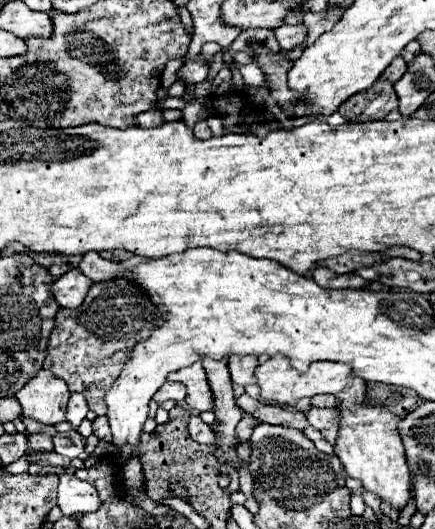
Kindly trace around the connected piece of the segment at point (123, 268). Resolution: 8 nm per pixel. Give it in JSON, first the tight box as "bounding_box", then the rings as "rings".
{"bounding_box":[80,252,146,282],"rings":[[[88,252],[82,256],[80,262],[80,270],[92,280],[92,282],[100,282],[100,280],[110,280],[110,278],[118,278],[124,272],[132,270],[134,266],[146,262],[146,258],[142,256],[132,256],[124,262],[116,262],[116,260],[104,260],[98,252]]]}

